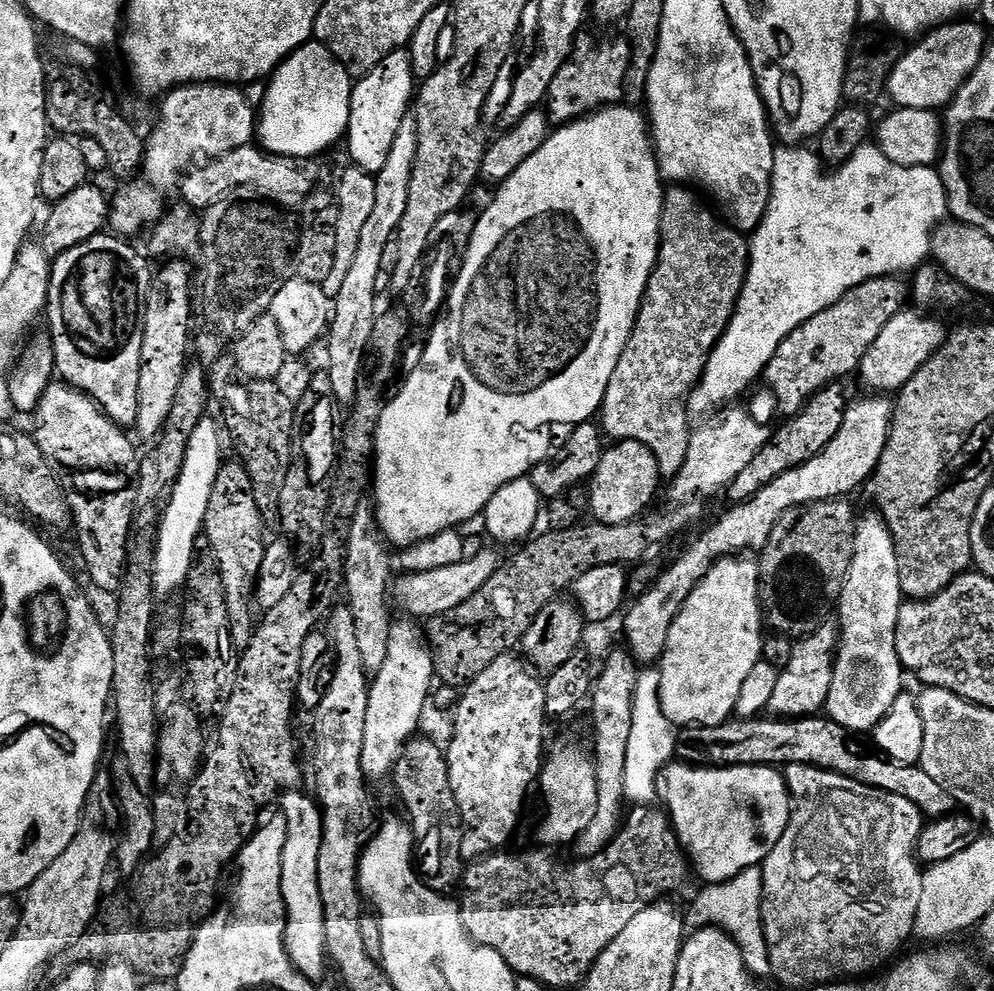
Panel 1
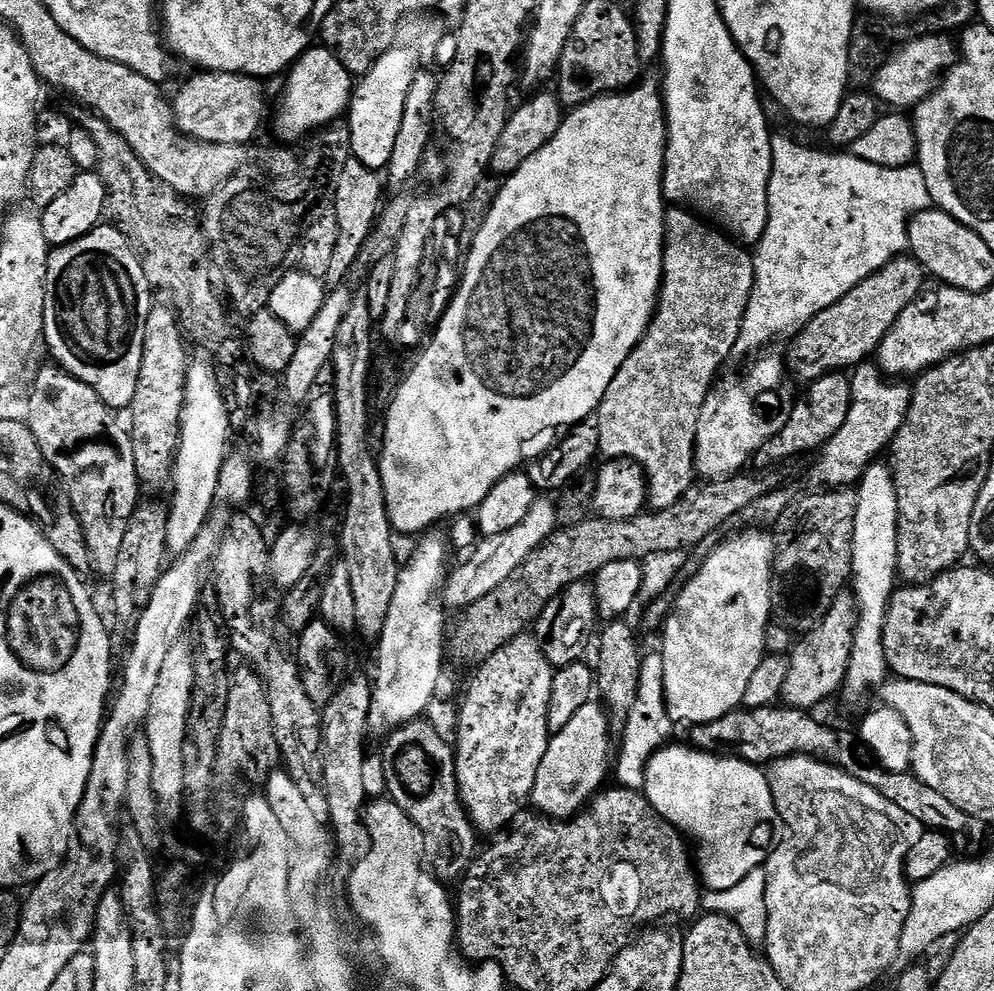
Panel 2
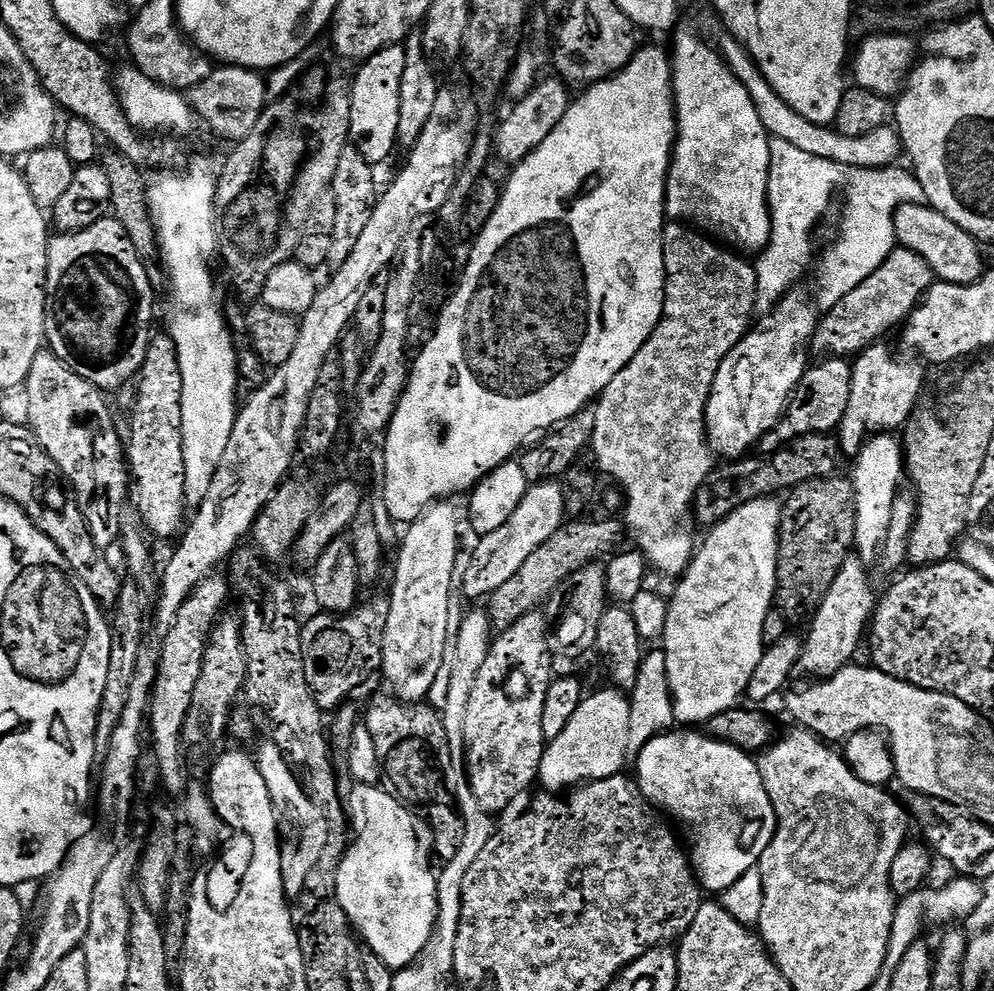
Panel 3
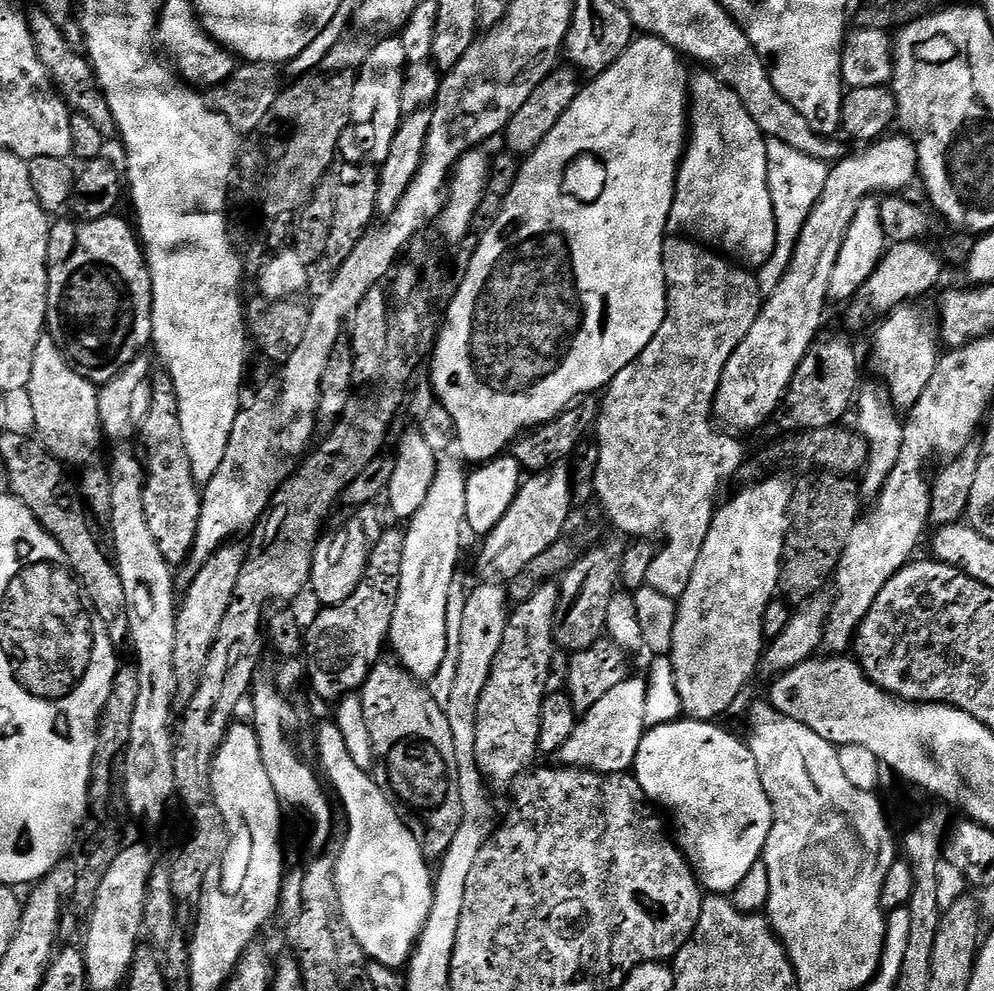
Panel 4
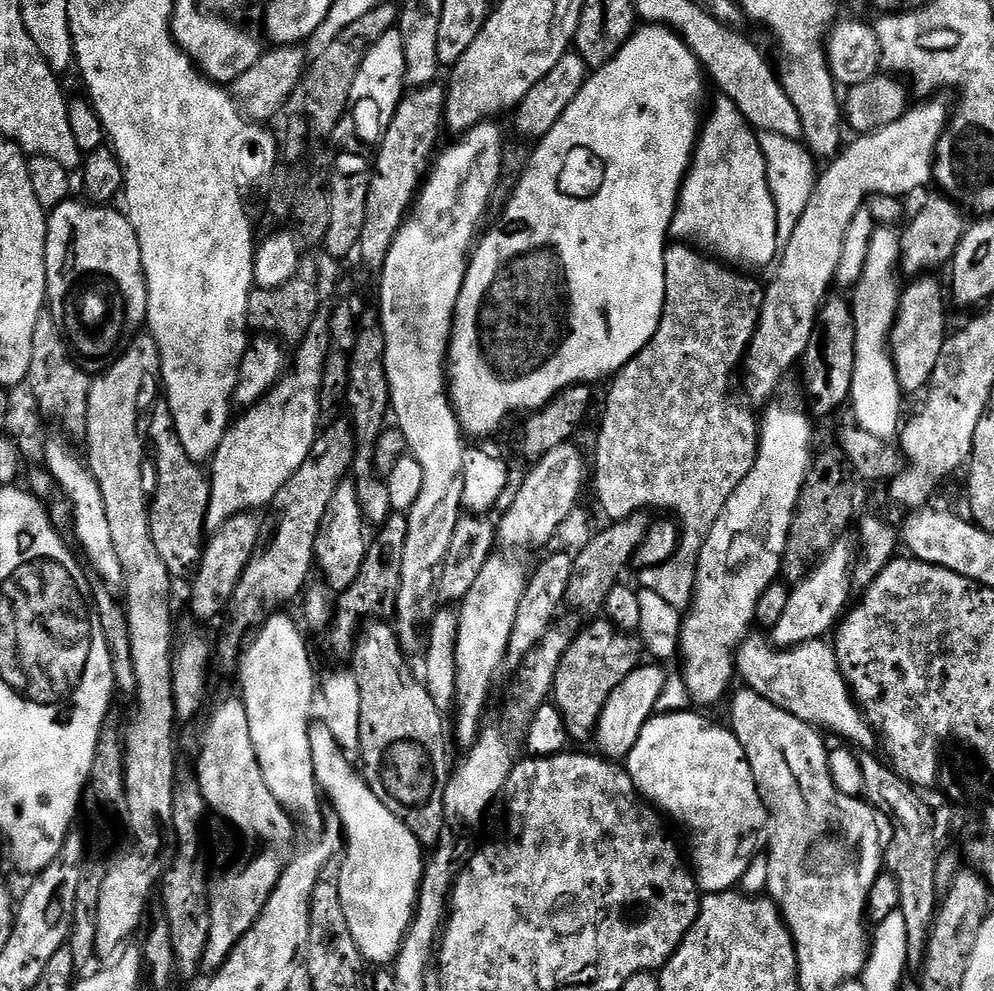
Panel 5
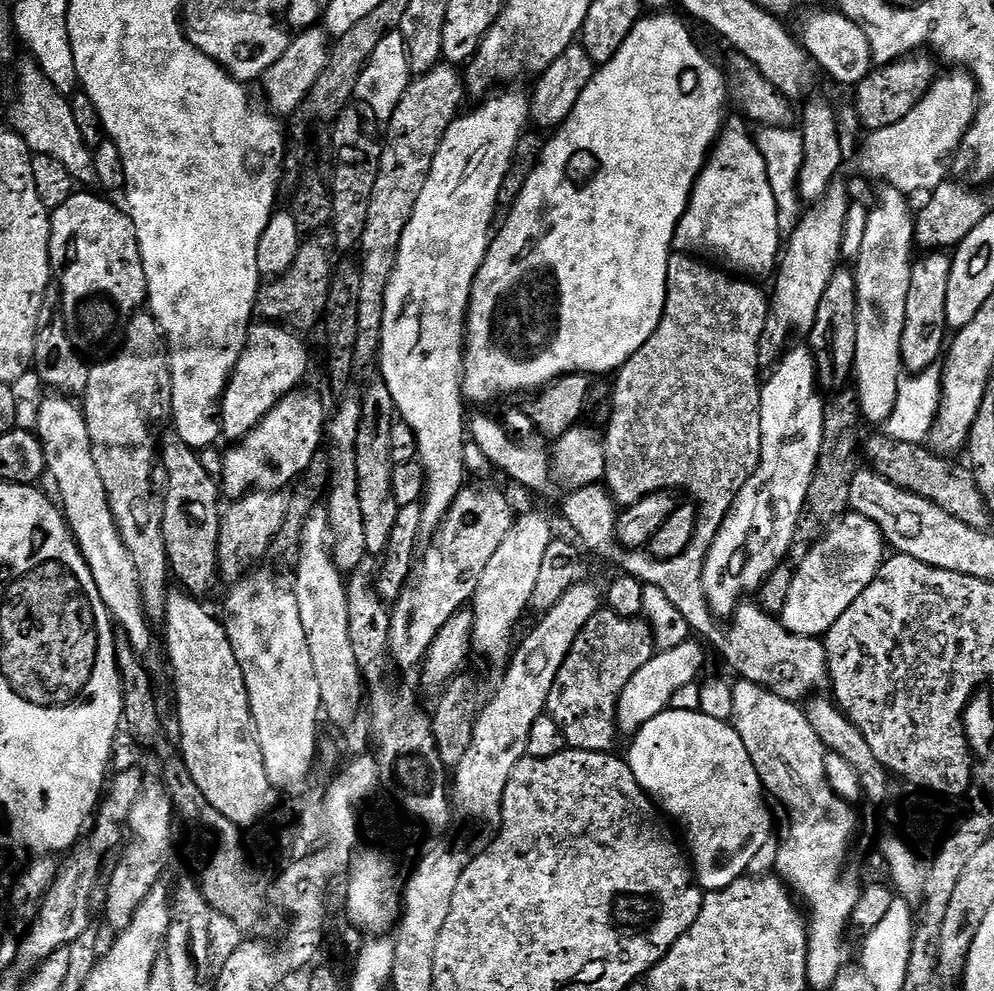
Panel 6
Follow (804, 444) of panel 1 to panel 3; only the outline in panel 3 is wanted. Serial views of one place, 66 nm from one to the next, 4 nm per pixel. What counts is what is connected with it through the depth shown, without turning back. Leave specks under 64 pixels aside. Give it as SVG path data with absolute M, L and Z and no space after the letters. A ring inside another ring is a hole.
M824 358L816 363L807 368L800 381L796 383L792 399L788 401L788 408L784 411L778 426L774 426L774 430L770 430L760 439L758 448L761 453L777 452L784 444L794 442L806 434L832 434L839 429L846 414L846 406L850 406L852 364L844 358Z

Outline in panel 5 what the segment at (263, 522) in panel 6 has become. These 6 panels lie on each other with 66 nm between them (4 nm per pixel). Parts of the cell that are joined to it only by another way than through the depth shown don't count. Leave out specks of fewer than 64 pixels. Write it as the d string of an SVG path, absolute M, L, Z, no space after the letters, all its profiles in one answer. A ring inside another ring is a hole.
M243 512L234 518L226 521L222 527L215 529L211 533L210 539L207 541L204 549L204 558L200 563L198 571L195 573L192 584L192 612L200 620L212 620L220 611L223 613L229 607L234 598L234 590L238 586L238 582L242 578L242 574L246 570L246 566L256 553L256 547L260 544L262 535L262 520L259 515L251 512Z

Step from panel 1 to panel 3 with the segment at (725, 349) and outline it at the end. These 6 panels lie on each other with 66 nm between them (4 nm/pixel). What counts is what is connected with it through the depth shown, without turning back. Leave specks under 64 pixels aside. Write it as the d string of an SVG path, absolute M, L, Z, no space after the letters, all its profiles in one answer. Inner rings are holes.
M771 138L768 141L770 146L770 170L768 171L768 211L772 214L772 233L764 251L759 253L755 261L756 270L756 312L763 314L771 312L773 308L787 292L792 291L801 283L804 271L812 260L812 231L820 224L824 211L832 204L832 195L836 188L844 188L844 217L840 220L840 237L836 245L825 254L820 260L820 273L816 276L816 292L814 300L821 309L827 310L854 286L858 286L886 258L897 248L896 235L894 234L894 214L903 204L919 204L924 200L922 186L916 181L915 175L907 167L893 166L890 168L847 168L841 164L821 162L803 150L797 150L790 146L790 142L782 142L782 138Z

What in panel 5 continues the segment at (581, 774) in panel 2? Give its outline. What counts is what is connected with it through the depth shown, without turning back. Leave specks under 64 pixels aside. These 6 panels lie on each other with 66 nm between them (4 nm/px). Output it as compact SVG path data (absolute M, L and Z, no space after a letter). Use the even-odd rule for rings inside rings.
M645 663L634 669L623 682L610 694L606 706L602 710L600 720L596 724L594 741L595 751L603 756L605 760L623 761L634 750L634 742L638 742L638 734L642 734L642 726L651 720L657 711L659 696L667 684L669 673L663 672L654 665Z

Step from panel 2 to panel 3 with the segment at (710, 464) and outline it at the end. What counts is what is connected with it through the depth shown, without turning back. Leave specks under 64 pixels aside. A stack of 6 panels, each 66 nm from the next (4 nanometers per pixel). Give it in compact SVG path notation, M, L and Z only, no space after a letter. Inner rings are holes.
M797 286L778 301L771 312L759 317L758 323L726 354L704 411L704 431L717 457L731 462L747 457L760 439L784 416L788 401L802 374L810 367L810 345L818 323L818 308L813 297Z

